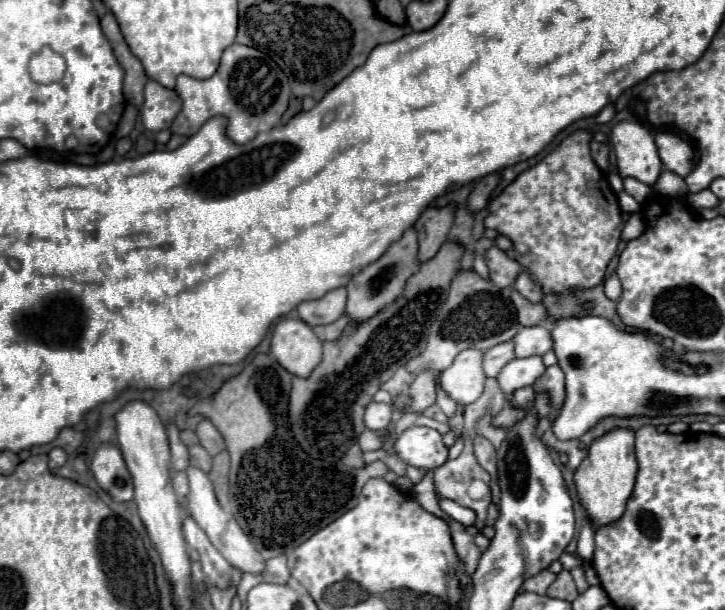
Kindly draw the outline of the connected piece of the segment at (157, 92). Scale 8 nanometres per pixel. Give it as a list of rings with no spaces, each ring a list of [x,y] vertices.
[[[152,78],[146,82],[144,104],[140,110],[142,124],[146,130],[158,132],[158,130],[170,128],[170,124],[176,118],[176,114],[180,112],[180,108],[182,108],[182,100],[174,90],[164,88],[162,84],[158,84]]]

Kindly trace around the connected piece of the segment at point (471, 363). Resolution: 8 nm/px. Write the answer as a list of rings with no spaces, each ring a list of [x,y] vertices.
[[[464,350],[456,356],[450,368],[440,372],[436,386],[442,388],[458,406],[474,402],[484,388],[486,374],[482,370],[482,352]]]

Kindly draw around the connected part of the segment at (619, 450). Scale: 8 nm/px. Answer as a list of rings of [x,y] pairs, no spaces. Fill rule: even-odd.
[[[612,428],[604,436],[596,438],[590,448],[588,456],[582,460],[580,468],[576,470],[576,488],[582,506],[586,508],[594,526],[610,524],[624,514],[626,500],[632,494],[636,482],[638,462],[634,454],[634,430],[632,428]]]

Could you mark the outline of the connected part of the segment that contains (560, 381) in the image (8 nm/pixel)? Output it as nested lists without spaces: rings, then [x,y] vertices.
[[[560,366],[546,368],[544,376],[540,376],[540,380],[536,380],[534,390],[538,390],[538,392],[546,390],[552,394],[552,414],[538,424],[538,434],[542,434],[544,430],[550,428],[550,422],[558,416],[558,412],[564,404],[564,372],[562,372],[562,368]]]

